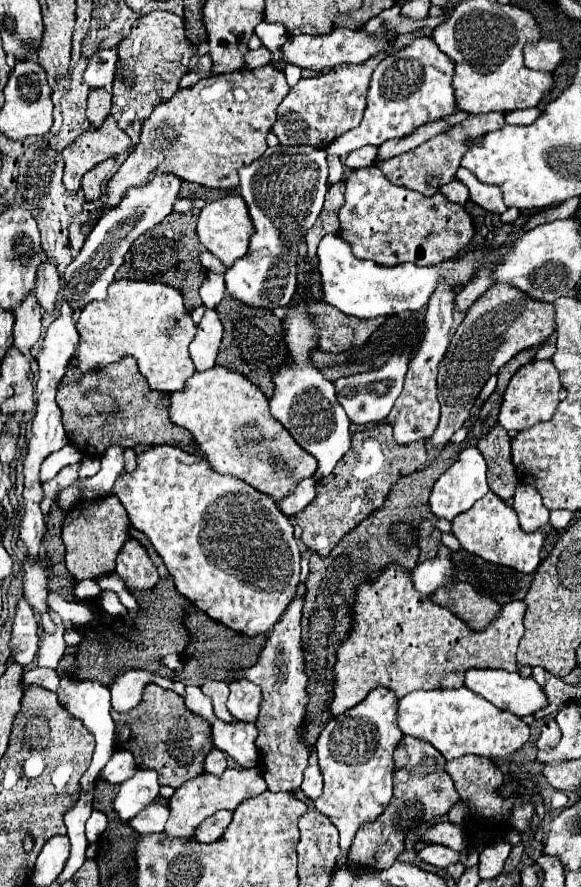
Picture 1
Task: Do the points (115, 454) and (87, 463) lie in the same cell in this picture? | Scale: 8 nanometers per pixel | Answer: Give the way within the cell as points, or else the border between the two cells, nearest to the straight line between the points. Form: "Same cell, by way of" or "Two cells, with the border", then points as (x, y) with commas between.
Two cells, with the border (79, 479), (90, 479), (99, 472), (101, 468), (100, 457)

